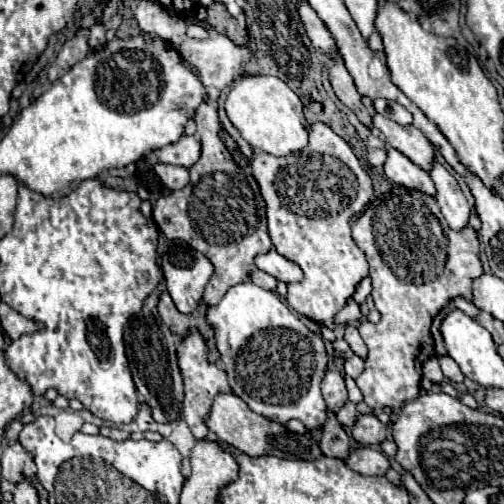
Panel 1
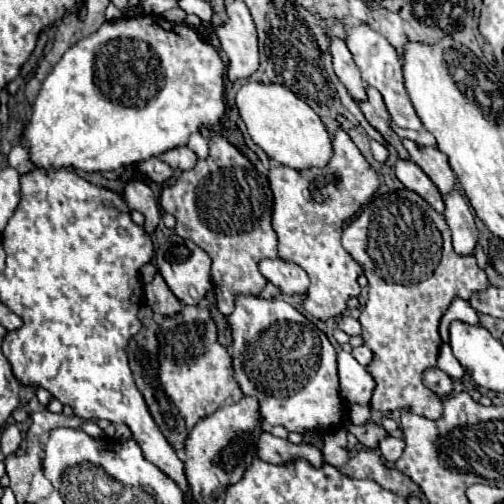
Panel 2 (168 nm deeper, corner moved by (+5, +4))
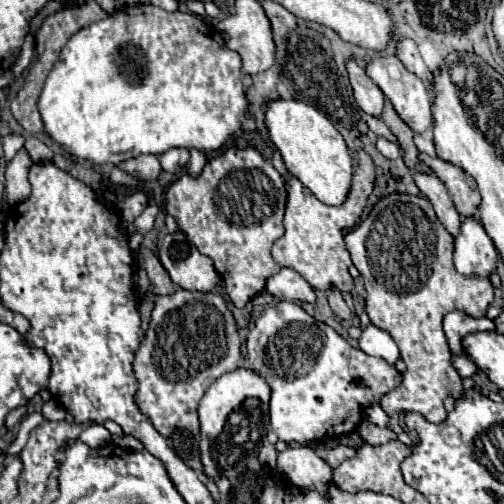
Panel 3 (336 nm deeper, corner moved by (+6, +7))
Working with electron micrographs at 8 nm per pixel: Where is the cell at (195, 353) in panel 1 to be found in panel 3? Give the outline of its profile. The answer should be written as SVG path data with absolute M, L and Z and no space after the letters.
M179 288L169 296L155 296L151 324L133 360L133 372L139 382L137 406L149 416L159 434L169 434L175 428L197 434L199 400L219 376L237 370L239 360L241 340L237 326L219 294Z

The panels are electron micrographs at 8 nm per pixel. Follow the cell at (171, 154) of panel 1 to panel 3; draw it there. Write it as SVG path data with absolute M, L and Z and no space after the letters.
M171 148L159 156L159 162L165 172L177 174L189 164L189 150L187 148Z

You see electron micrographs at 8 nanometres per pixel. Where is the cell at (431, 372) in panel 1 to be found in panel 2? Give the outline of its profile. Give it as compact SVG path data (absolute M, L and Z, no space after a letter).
M428 369L423 373L423 382L438 395L450 395L454 391L454 381L440 369Z

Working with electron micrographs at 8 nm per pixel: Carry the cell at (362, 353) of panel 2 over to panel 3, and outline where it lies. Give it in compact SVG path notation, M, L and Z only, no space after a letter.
M371 324L363 330L363 334L359 338L359 348L367 356L377 356L377 358L385 360L387 364L395 364L399 360L399 350L397 350L395 342L389 338L389 334Z

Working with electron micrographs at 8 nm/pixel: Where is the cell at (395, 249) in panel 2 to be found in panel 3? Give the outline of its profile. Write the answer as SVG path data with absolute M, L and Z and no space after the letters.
M391 194L381 198L367 218L345 234L345 244L351 254L353 264L365 280L365 312L373 326L385 330L393 342L399 346L401 358L405 362L403 380L393 392L381 398L381 408L387 414L393 412L419 412L429 422L445 422L447 410L443 406L445 396L459 398L463 394L461 378L451 366L447 338L443 334L441 322L447 312L463 310L469 316L485 316L487 306L493 302L493 286L485 276L463 276L453 266L453 236L445 230L433 212L431 202L425 196L411 194Z

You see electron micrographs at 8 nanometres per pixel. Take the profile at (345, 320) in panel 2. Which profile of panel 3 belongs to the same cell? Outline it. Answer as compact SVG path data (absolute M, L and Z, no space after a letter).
M329 290L329 304L331 304L331 308L339 320L351 320L353 318L353 312L347 308L339 290Z

